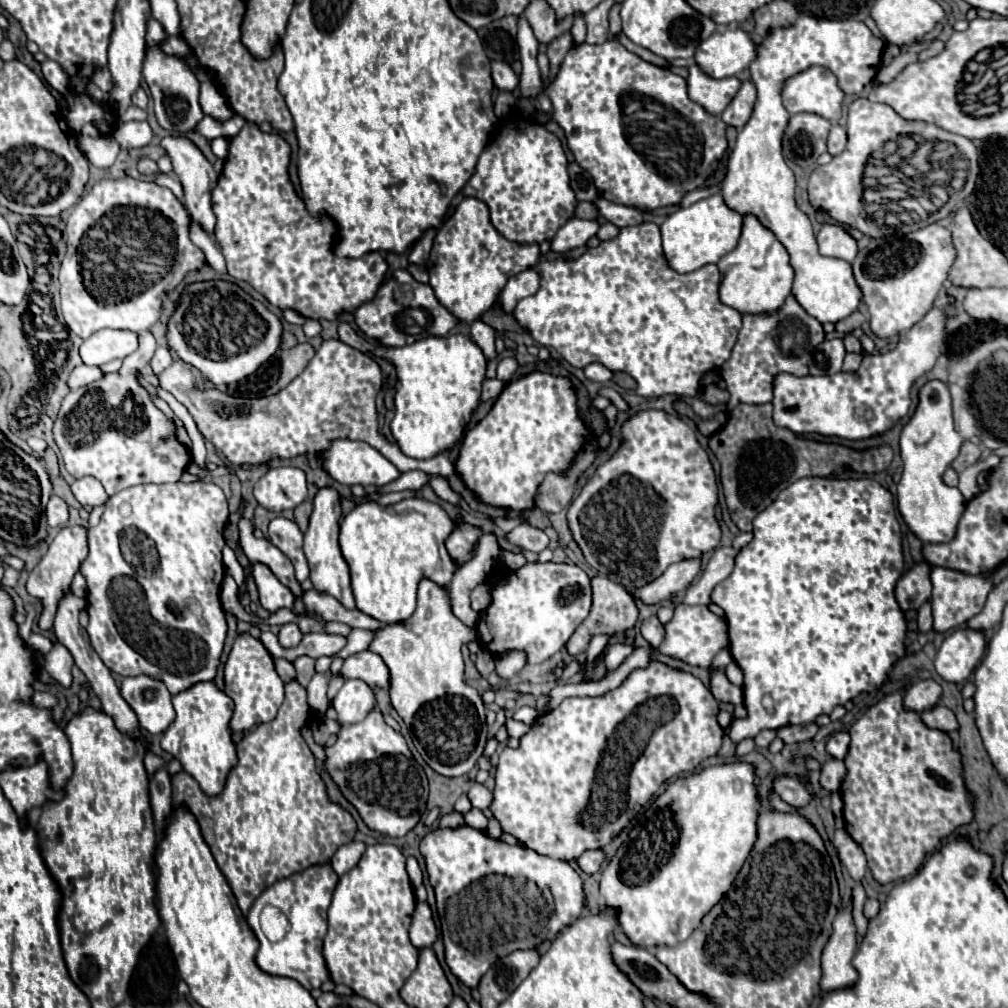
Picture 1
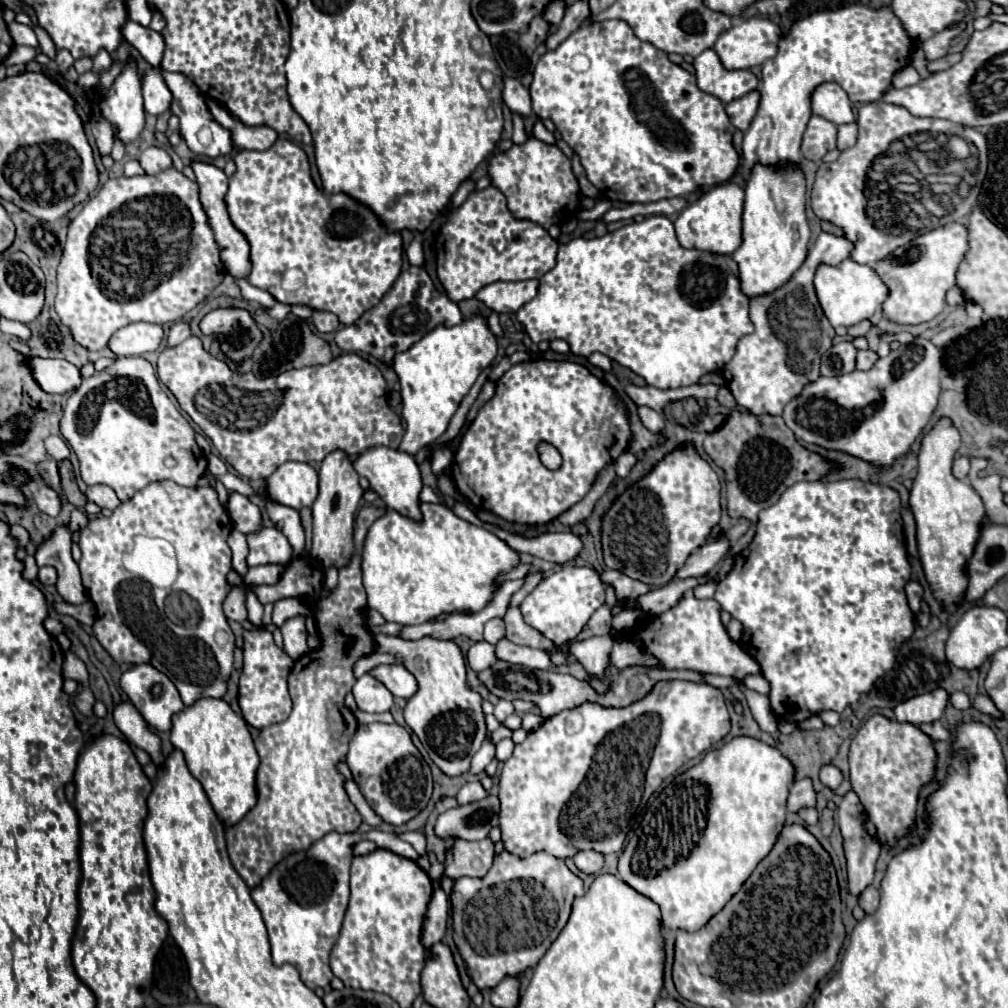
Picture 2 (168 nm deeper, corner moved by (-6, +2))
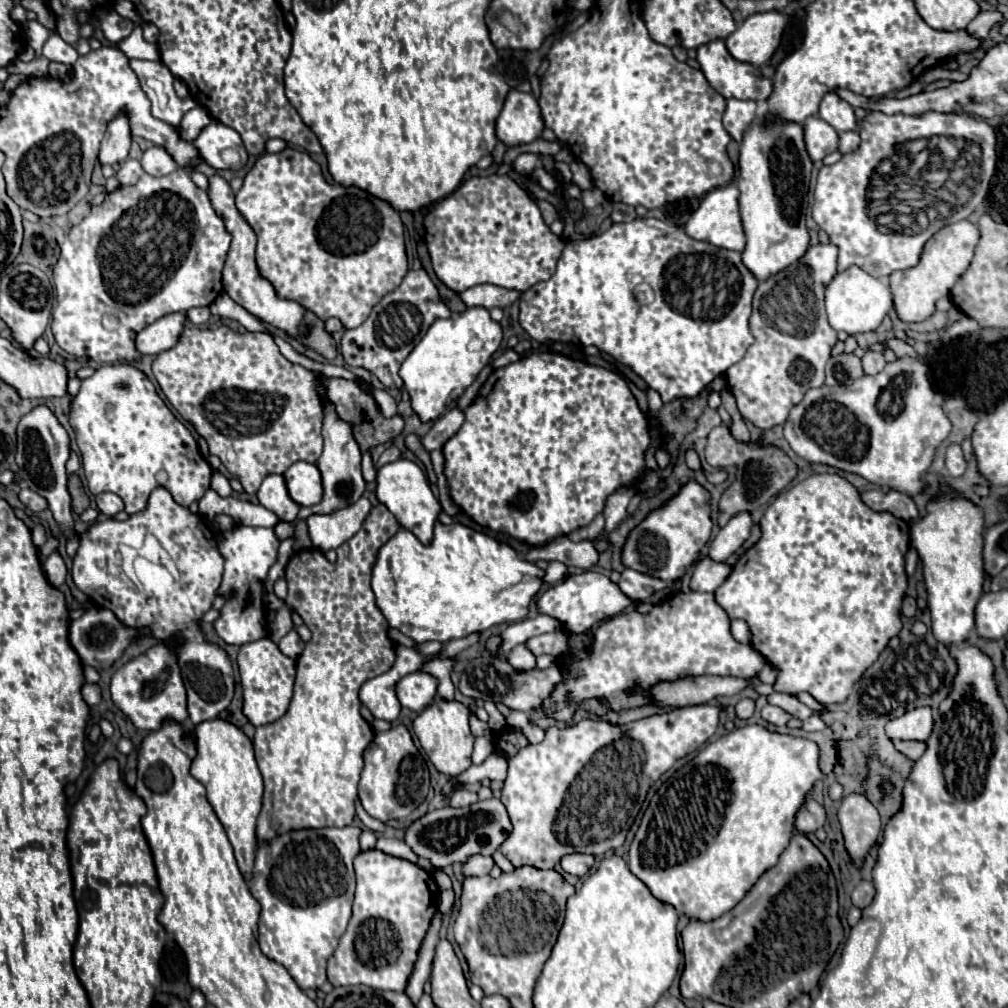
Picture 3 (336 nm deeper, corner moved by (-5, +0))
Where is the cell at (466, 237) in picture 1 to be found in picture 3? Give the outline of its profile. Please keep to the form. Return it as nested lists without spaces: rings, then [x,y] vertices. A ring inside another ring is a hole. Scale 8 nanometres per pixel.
[[[509,175],[469,177],[423,217],[425,243],[437,277],[453,291],[493,283],[527,291],[555,273],[565,243],[545,225],[537,201]]]

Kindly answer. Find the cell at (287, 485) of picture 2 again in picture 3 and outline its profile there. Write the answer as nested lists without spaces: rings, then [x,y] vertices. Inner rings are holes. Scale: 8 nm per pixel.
[[[297,461],[285,471],[285,481],[287,481],[287,491],[295,503],[301,507],[311,507],[317,505],[323,497],[323,487],[321,487],[321,473],[317,465]]]

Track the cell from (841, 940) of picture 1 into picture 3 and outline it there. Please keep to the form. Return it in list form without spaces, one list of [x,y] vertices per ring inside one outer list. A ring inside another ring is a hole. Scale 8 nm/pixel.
[[[851,793],[841,801],[839,823],[845,839],[845,847],[857,865],[863,863],[869,847],[881,833],[881,819],[877,809],[861,793]]]

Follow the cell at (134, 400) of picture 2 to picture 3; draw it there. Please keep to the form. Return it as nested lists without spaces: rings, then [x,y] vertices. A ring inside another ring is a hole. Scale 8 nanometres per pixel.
[[[129,363],[103,365],[89,379],[83,379],[79,395],[75,397],[69,413],[69,421],[75,429],[75,439],[81,451],[83,469],[91,493],[117,493],[125,501],[125,511],[131,515],[147,507],[149,493],[155,487],[165,487],[183,507],[199,501],[209,489],[213,471],[209,463],[201,457],[191,431],[169,411],[169,407],[157,395],[155,385],[137,367]]]

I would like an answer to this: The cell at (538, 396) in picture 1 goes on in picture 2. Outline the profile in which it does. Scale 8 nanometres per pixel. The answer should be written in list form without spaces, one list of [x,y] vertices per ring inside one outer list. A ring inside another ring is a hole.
[[[528,361],[512,367],[496,381],[496,395],[480,409],[468,427],[452,461],[452,479],[458,491],[476,507],[484,507],[508,521],[540,525],[548,523],[568,507],[578,503],[600,469],[626,451],[630,441],[628,417],[624,403],[584,365],[570,361]],[[550,443],[562,455],[562,467],[550,471],[542,465],[538,445]]]

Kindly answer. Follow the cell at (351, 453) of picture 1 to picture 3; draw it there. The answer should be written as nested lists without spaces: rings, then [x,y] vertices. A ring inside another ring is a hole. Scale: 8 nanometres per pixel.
[[[397,459],[377,471],[377,499],[395,515],[399,525],[411,531],[423,545],[429,545],[433,539],[433,527],[441,513],[441,505],[435,499],[425,473],[407,459]]]

